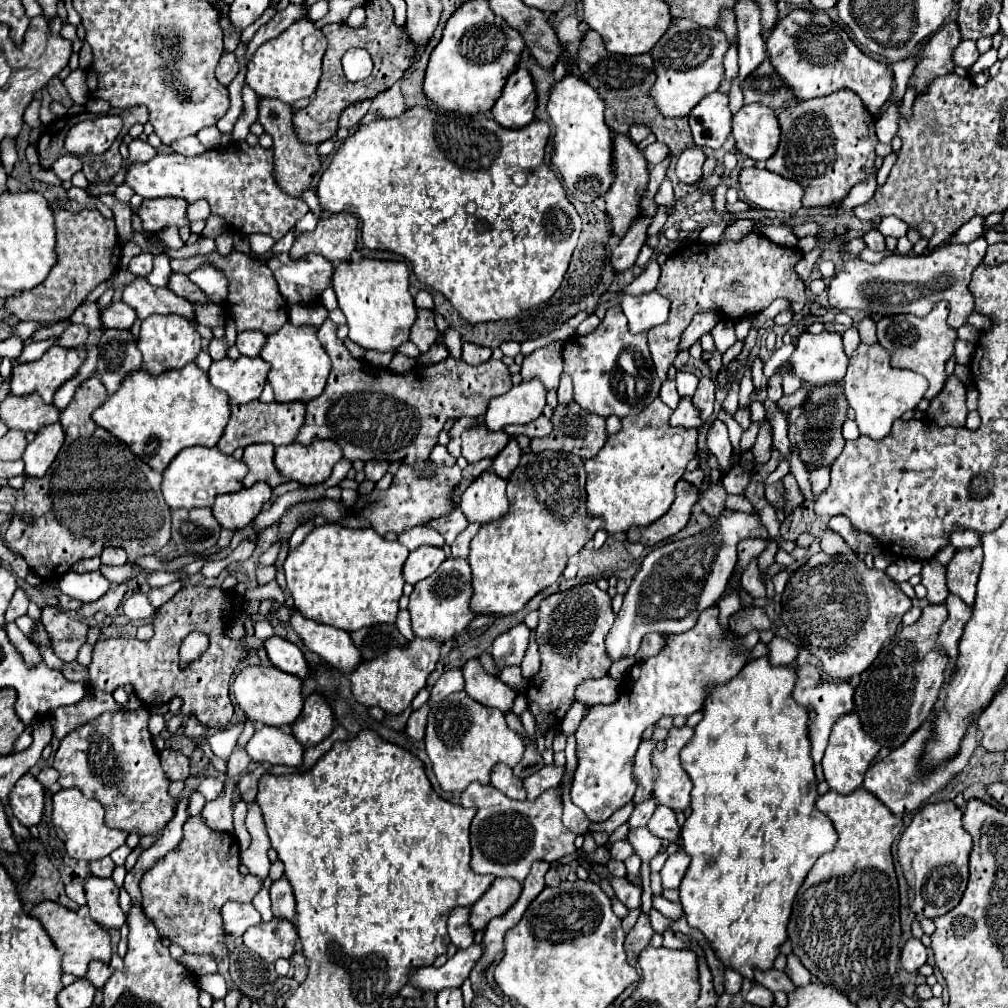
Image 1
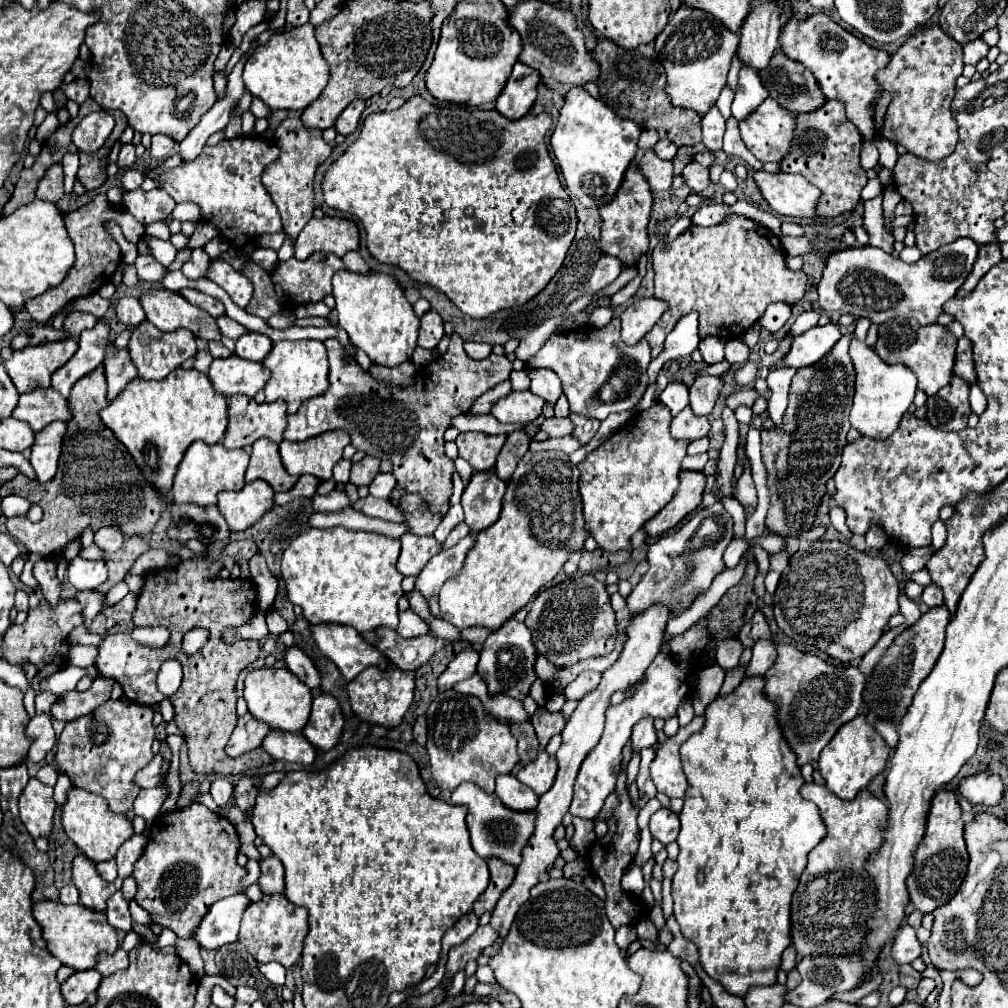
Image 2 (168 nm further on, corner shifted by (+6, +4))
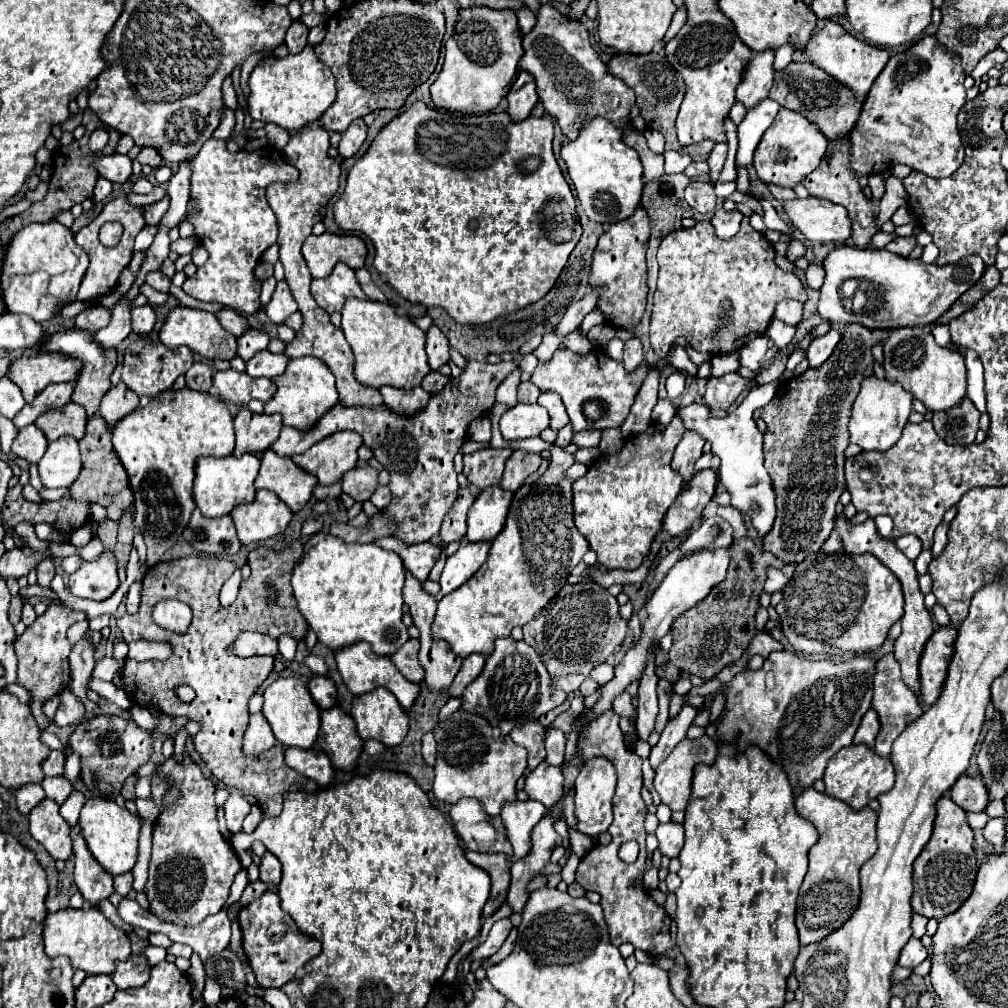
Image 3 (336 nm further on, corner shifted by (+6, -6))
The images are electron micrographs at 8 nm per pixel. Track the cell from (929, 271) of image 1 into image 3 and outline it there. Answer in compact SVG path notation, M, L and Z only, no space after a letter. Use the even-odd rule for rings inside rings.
M841 245L825 261L825 283L817 303L819 315L829 323L859 323L869 329L895 327L933 327L937 319L983 275L985 263L977 255L963 257L959 263L925 265L917 259L905 259L885 249L857 249ZM855 279L857 289L843 293L843 283Z

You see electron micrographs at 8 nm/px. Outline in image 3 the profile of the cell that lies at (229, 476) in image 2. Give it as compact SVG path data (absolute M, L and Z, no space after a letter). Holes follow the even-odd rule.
M245 453L243 457L199 457L195 465L195 483L193 483L193 501L201 515L205 517L223 517L239 503L251 503L255 499L253 481L259 471L259 459Z

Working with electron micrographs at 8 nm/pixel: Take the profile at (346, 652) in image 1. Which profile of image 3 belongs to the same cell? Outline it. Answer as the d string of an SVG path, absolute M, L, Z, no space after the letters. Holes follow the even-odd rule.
M359 641L359 643L353 643L349 647L343 647L343 649L337 649L335 653L335 661L337 661L337 669L347 685L347 689L353 693L353 695L361 695L361 693L367 693L375 687L385 687L389 689L397 701L403 705L403 709L409 709L413 705L413 699L417 699L417 683L407 683L407 679L397 671L397 667L391 663L389 657L383 657L383 655L375 655L369 647L369 643L365 641Z

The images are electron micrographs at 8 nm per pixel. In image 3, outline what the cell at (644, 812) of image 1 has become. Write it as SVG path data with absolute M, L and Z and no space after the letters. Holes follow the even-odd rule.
M683 705L683 709L679 711L679 715L667 723L667 727L661 733L661 739L655 747L651 747L651 755L649 755L649 763L653 769L657 769L665 757L669 757L669 753L673 751L673 747L685 739L689 725L693 723L697 715L697 709L691 705Z

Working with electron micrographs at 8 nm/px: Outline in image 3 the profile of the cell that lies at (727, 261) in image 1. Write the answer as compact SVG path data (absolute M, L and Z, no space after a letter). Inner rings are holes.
M745 217L741 229L735 237L721 241L715 237L709 221L697 221L691 229L675 229L663 237L659 251L659 279L651 315L651 347L659 357L665 357L671 349L671 343L677 337L683 337L695 351L719 355L729 351L739 351L745 343L761 337L767 331L769 321L773 319L775 305L781 299L793 297L801 303L807 301L807 291L795 273L785 273L775 263L775 249L765 239L763 233L755 231Z

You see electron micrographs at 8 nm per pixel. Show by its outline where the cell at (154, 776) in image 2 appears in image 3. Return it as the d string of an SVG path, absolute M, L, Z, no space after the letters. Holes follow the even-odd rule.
M133 775L133 777L129 777L125 783L123 783L123 789L121 789L121 795L123 795L123 799L125 801L135 801L137 799L137 795L135 795L135 783L137 783L137 775Z

